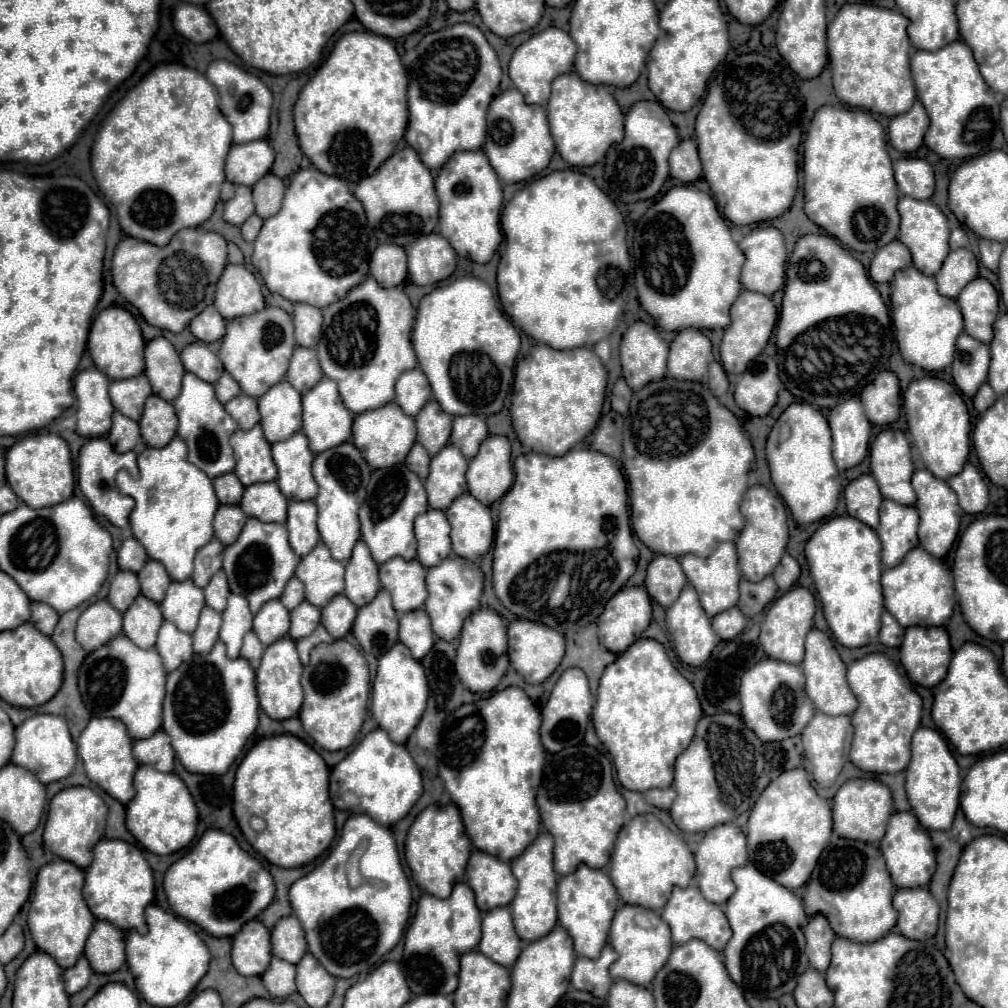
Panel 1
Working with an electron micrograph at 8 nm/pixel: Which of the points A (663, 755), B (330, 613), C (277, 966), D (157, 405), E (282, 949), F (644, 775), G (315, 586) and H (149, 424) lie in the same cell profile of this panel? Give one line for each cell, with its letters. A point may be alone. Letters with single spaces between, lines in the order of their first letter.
A F
B
C
D H
E
G

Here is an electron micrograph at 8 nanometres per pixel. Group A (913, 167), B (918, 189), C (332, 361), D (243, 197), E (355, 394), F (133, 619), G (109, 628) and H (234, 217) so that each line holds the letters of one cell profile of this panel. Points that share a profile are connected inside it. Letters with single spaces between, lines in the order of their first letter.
A B
C E
D H
F
G

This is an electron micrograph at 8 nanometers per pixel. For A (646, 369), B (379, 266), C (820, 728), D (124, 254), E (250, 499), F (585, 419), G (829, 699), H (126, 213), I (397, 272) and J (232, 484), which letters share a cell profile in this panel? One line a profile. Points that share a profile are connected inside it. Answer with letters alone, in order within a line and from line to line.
A
B I
C
D
E
F
G
H
J

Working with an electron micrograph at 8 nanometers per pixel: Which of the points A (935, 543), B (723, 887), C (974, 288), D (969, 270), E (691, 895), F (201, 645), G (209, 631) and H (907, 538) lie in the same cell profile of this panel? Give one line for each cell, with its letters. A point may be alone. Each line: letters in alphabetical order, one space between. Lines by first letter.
A
B
C
D
E
F G
H

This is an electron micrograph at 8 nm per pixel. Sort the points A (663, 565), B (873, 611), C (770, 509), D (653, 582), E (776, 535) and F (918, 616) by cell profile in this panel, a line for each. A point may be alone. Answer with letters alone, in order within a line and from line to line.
A D
B
C E
F

